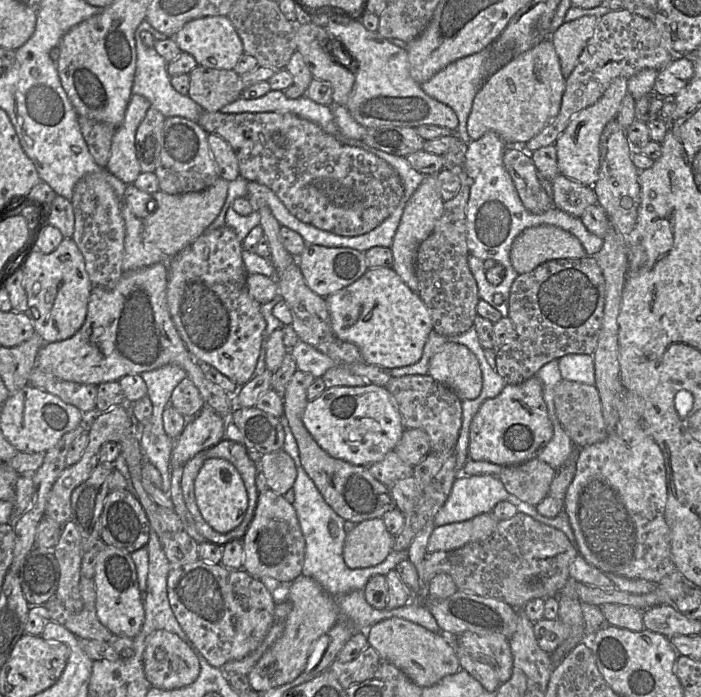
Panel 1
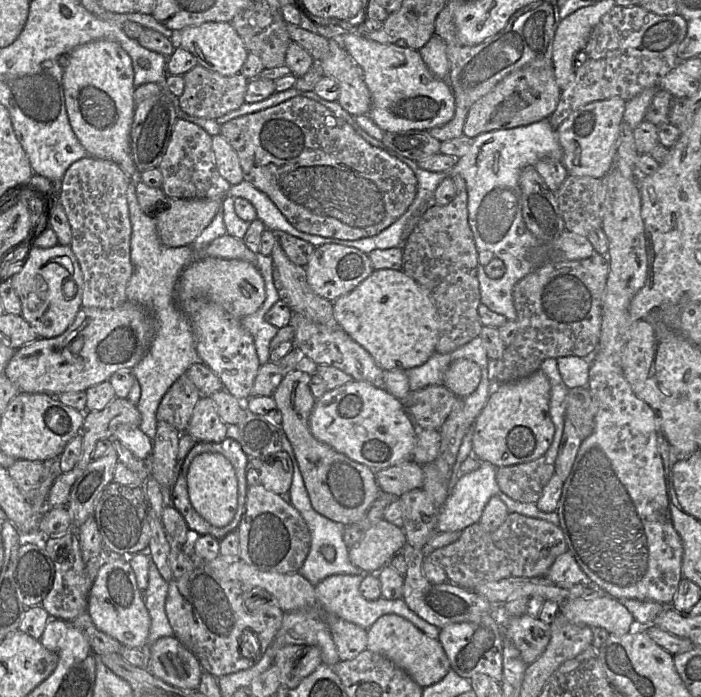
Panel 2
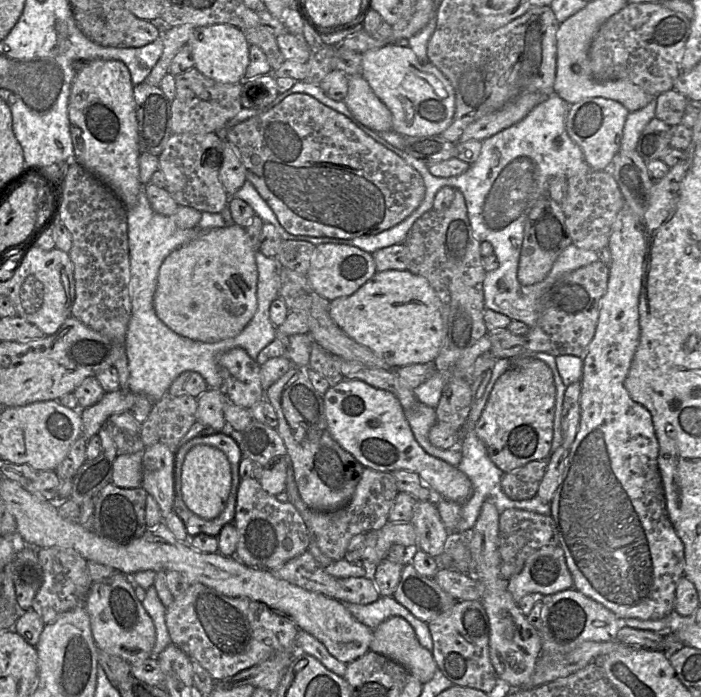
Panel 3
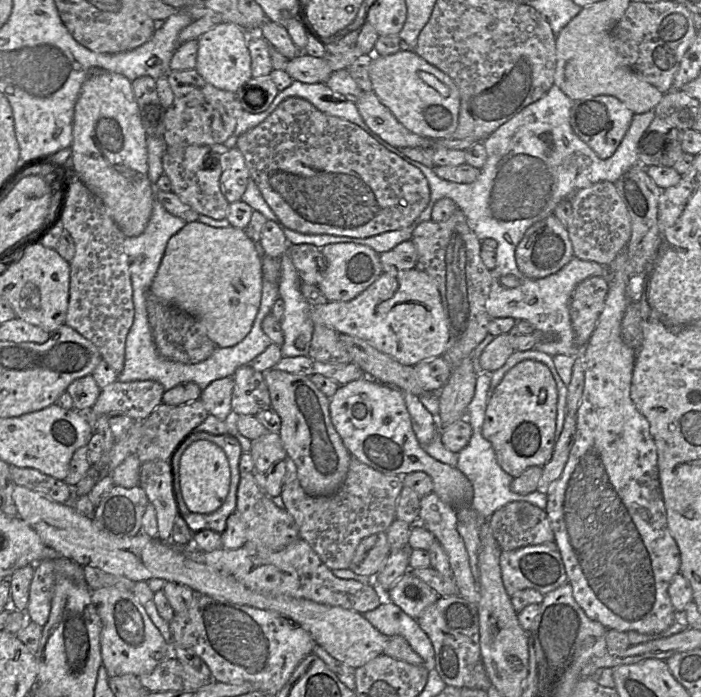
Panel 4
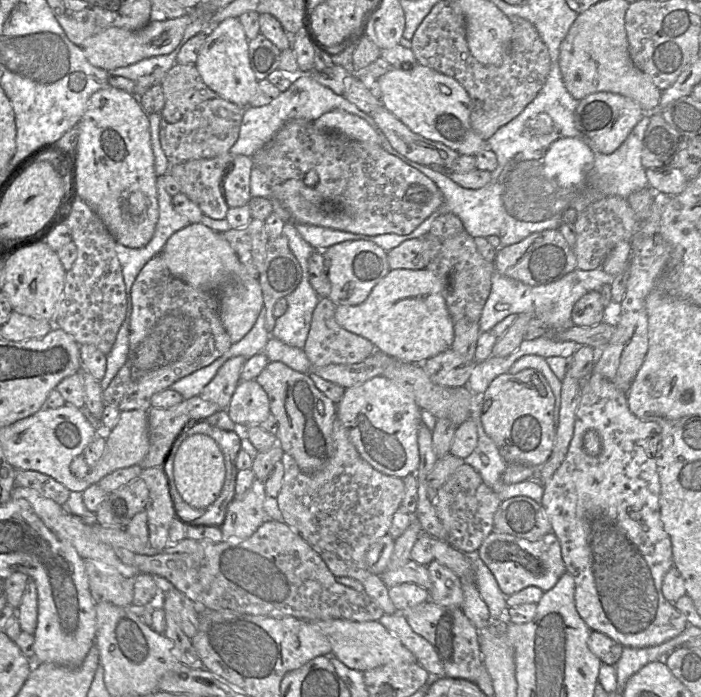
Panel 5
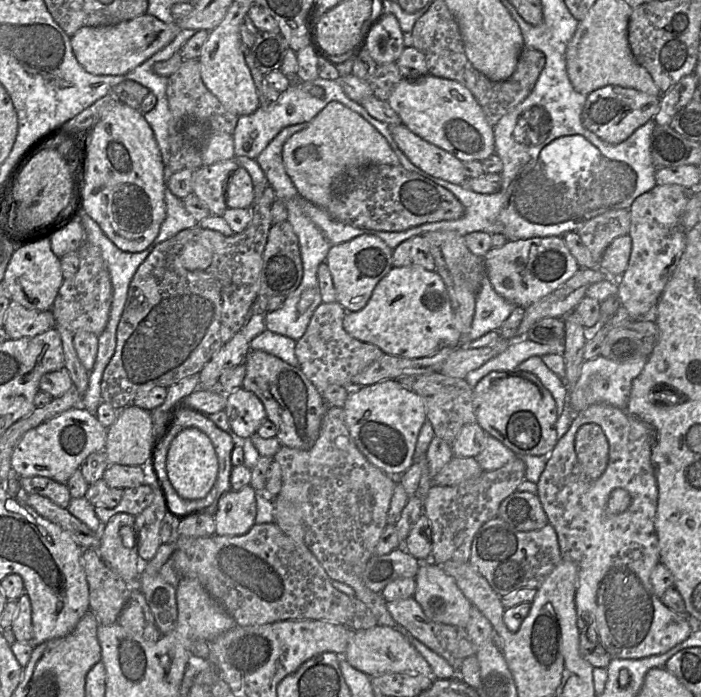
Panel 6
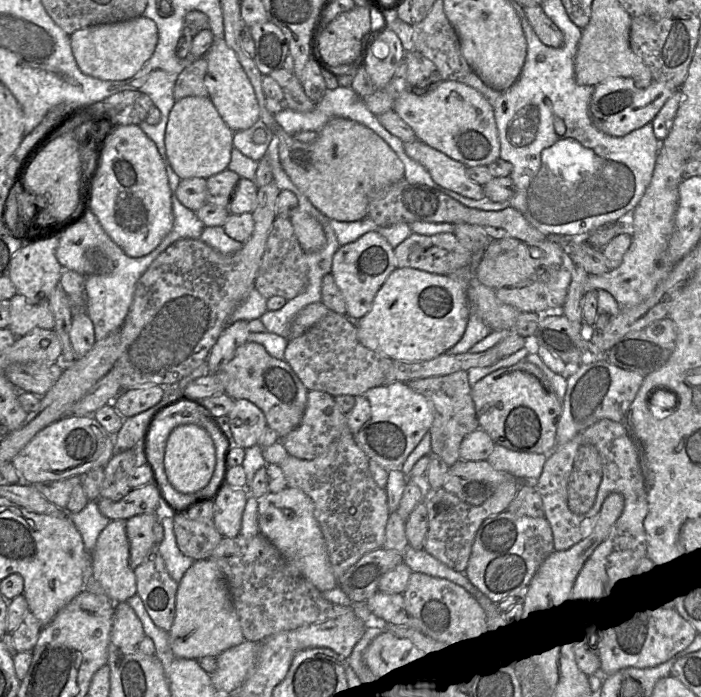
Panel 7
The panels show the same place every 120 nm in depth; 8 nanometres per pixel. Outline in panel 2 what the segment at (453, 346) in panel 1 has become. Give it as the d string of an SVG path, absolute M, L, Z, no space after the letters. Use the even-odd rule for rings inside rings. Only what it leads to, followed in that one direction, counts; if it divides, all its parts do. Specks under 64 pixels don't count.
M458 359L445 370L442 384L458 398L464 398L475 391L480 380L478 364L468 359Z

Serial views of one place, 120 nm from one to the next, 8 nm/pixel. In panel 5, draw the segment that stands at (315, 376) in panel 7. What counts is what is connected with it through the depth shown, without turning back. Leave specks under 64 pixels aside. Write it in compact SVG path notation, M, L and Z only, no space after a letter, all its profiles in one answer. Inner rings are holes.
M327 297L320 298L312 314L310 329L302 349L311 363L312 368L329 364L354 364L372 355L376 348L367 339L353 334L335 320L336 305Z

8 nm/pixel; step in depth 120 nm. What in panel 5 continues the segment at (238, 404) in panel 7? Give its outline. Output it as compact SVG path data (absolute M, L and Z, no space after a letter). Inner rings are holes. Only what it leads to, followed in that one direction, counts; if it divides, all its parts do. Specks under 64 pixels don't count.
M255 379L239 381L226 411L239 429L259 425L271 414L268 395Z

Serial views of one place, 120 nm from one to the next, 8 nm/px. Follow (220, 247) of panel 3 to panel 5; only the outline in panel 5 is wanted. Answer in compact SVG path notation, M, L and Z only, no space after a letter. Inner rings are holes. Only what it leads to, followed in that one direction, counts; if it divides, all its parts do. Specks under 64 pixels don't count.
M201 222L190 223L168 239L161 253L170 273L193 287L215 290L227 283L220 293L220 318L232 343L251 330L263 307L261 285L258 278L246 273L236 252L221 233Z

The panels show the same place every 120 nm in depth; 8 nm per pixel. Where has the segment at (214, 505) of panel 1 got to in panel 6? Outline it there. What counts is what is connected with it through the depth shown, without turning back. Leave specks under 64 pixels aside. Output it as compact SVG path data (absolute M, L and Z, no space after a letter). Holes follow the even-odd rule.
M196 428L182 430L170 444L166 469L169 481L180 498L197 500L206 497L218 475L218 459L209 437Z

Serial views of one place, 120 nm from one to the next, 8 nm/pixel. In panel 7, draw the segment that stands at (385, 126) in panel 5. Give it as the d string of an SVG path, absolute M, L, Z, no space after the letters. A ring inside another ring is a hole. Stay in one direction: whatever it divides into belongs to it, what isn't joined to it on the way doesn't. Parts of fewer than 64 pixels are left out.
M418 139L403 143L403 147L406 154L422 165L438 185L473 200L485 198L483 187L468 177L467 167L462 163Z

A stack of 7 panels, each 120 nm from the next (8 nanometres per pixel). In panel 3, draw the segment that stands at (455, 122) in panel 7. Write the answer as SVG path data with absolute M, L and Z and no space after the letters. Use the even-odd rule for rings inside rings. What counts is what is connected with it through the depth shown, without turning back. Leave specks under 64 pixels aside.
M387 44L362 54L362 76L392 114L392 131L401 136L440 135L455 114L455 93L430 62L421 62L410 47Z

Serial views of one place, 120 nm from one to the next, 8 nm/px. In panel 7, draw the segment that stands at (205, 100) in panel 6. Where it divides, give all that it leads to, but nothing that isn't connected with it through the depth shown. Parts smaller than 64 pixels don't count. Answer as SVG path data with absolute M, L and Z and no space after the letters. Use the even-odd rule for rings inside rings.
M205 57L195 59L178 76L174 86L176 101L191 96L209 97L205 85L208 63Z

